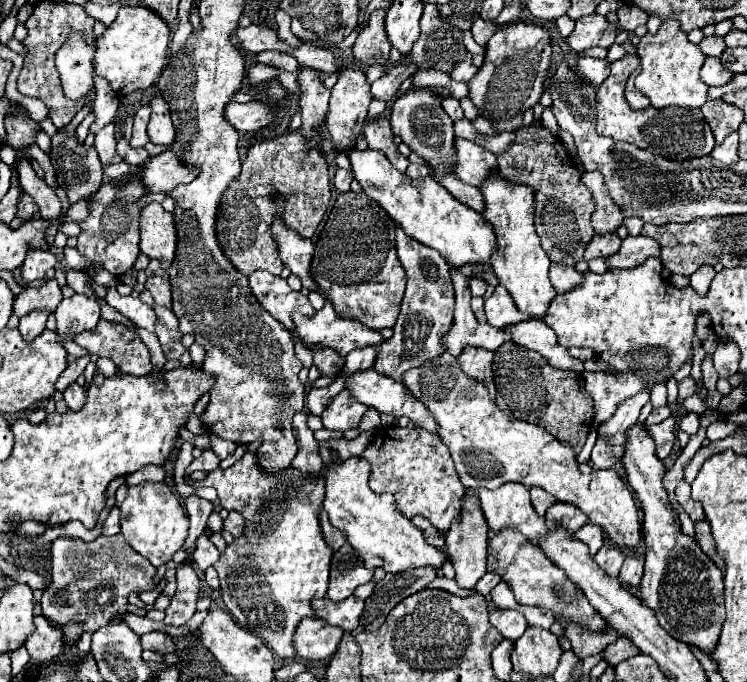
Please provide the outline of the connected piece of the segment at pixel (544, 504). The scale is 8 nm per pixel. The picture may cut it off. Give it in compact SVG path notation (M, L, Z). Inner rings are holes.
M530 488L530 498L532 498L534 510L536 510L540 516L544 516L546 510L556 502L556 498L554 498L552 494L544 492L542 488Z

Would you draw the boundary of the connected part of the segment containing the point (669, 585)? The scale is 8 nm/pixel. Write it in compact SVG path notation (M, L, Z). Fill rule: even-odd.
M634 424L626 432L626 452L622 458L626 480L640 500L644 522L644 576L642 576L642 602L654 610L660 626L676 640L698 646L702 652L712 654L718 644L720 628L726 620L724 610L724 580L716 564L702 552L696 540L680 532L676 510L670 506L662 478L666 468L656 456L654 440L644 424Z

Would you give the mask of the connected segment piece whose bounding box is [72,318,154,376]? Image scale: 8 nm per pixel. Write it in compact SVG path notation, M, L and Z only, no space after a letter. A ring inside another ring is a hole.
M102 318L94 330L82 332L72 340L86 348L88 354L110 358L126 374L148 376L154 372L150 352L140 336L120 322L108 322Z

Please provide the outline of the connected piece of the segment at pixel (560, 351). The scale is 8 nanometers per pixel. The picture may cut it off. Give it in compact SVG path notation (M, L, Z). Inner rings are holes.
M526 320L522 324L506 326L504 330L508 330L508 334L512 334L512 342L516 342L528 350L540 352L554 368L572 370L572 372L584 370L584 364L580 360L572 358L568 354L568 350L558 344L556 334L542 320Z

